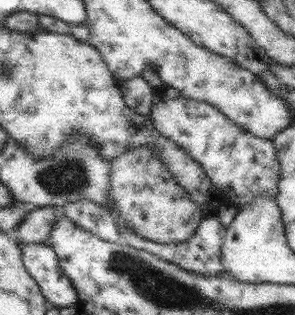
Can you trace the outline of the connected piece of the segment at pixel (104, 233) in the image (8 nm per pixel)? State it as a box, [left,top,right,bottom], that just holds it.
[62,199,122,243]

